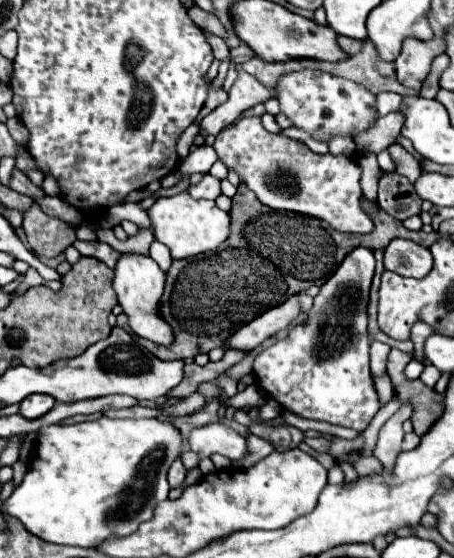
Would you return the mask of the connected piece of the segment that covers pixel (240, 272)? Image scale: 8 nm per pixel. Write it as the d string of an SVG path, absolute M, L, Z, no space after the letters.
M239 185L231 201L229 237L211 253L173 261L167 271L159 313L173 329L173 343L167 347L155 345L153 341L132 332L125 313L117 315L117 325L159 359L193 359L199 353L209 353L215 347L223 347L223 341L227 341L235 329L241 329L243 323L281 305L287 297L311 285L323 285L339 267L343 257L359 245L369 249L385 249L391 239L403 237L431 247L437 239L437 233L411 231L403 227L403 223L385 213L377 201L369 201L367 197L363 197L363 209L371 215L375 229L365 235L343 235L321 219L267 209L259 203L251 189L247 189L247 185Z

